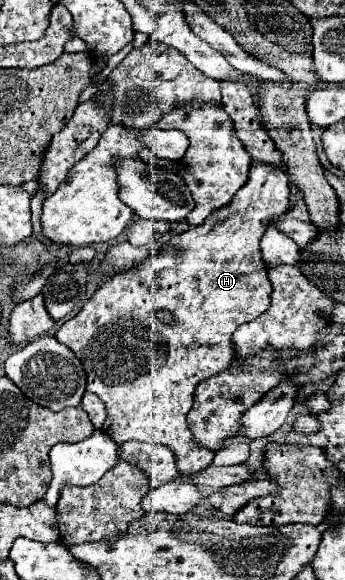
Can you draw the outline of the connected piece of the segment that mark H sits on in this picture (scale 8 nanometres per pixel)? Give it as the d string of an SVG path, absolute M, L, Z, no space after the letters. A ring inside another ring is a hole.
M253 160L251 162L251 170L249 170L249 178L247 182L241 186L241 190L233 196L233 200L219 208L217 212L213 212L209 216L209 220L205 220L205 224L197 226L197 228L189 228L177 236L171 238L171 242L161 250L157 252L155 256L149 256L145 260L145 264L141 268L133 268L129 272L123 272L123 274L117 274L117 276L111 276L109 280L105 280L95 292L93 296L85 302L85 306L81 308L81 312L77 316L73 316L71 320L67 320L55 334L55 338L65 344L67 348L71 348L75 352L75 356L83 362L85 366L85 372L87 372L87 390L97 394L101 398L101 402L105 404L105 410L107 410L107 420L103 424L103 432L117 444L123 444L127 440L137 440L137 442L155 442L155 444L163 444L167 448L173 450L175 454L175 460L177 460L177 468L181 474L197 474L201 472L203 468L207 468L215 456L215 452L211 452L209 448L203 448L199 446L195 440L193 440L193 432L189 430L185 418L187 418L187 412L191 410L193 406L193 392L195 392L195 386L201 382L201 380L207 380L207 378L213 378L217 376L219 372L223 372L225 368L229 368L233 356L235 356L235 350L233 350L233 332L245 324L245 322L251 322L255 320L257 316L261 316L269 304L271 304L271 282L267 280L267 266L263 262L263 256L261 256L261 250L259 250L259 240L261 236L265 234L267 226L269 226L269 216L279 216L279 214L285 214L289 208L289 178L285 176L285 170L275 166L275 164L265 164L265 162L259 162L259 160Z

